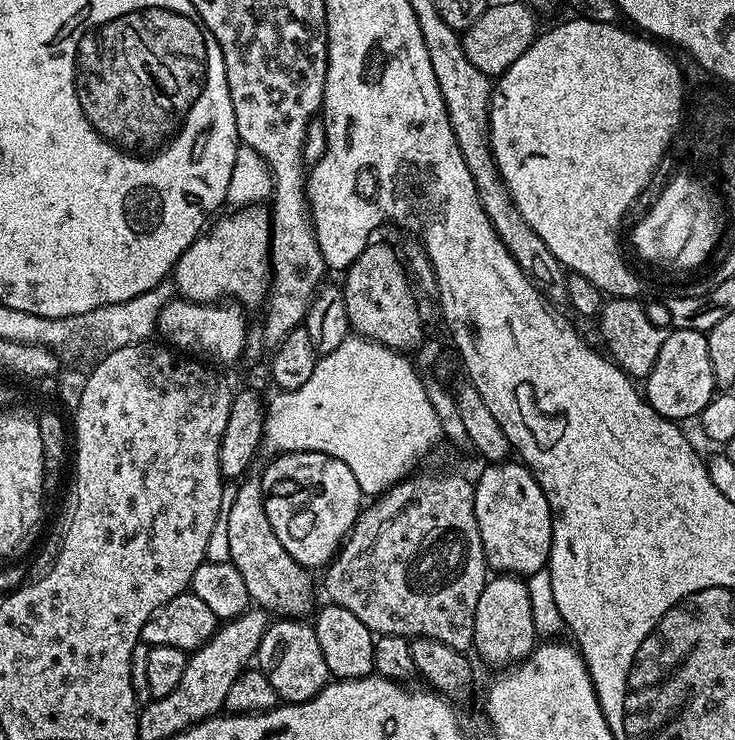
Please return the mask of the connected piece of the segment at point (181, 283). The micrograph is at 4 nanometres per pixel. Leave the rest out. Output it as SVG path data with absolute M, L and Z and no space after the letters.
M249 206L229 213L197 236L182 254L174 269L174 288L183 299L193 300L196 304L231 298L245 309L259 309L267 301L270 287L270 212L264 206Z

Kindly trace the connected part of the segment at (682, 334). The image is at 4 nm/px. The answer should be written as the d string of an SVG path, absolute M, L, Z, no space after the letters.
M678 328L669 331L665 335L662 342L662 350L658 350L658 362L654 362L654 366L650 370L650 374L646 377L646 383L643 385L642 392L646 397L648 405L655 412L662 414L667 420L673 422L685 422L691 416L699 417L717 395L716 379L714 378L714 368L710 366L710 349L706 346L708 341L705 333L698 330L686 330Z

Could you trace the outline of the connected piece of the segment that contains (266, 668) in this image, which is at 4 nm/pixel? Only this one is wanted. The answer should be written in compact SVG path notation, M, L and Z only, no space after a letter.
M273 619L266 634L262 634L256 656L260 671L270 678L270 686L274 686L283 703L306 702L330 683L326 658L322 658L322 646L318 646L318 634L307 619Z

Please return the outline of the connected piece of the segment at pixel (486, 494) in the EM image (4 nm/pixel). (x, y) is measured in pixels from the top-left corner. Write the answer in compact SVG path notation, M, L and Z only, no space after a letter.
M505 462L503 464L488 464L480 472L480 477L475 477L472 493L474 494L474 518L478 522L478 534L482 538L482 546L484 547L484 559L488 561L489 569L496 574L507 574L510 576L518 576L527 578L535 574L536 571L542 571L548 567L548 555L550 554L550 546L552 545L552 511L546 502L546 494L542 490L542 486L538 486L536 475L529 470L527 464L523 462Z

